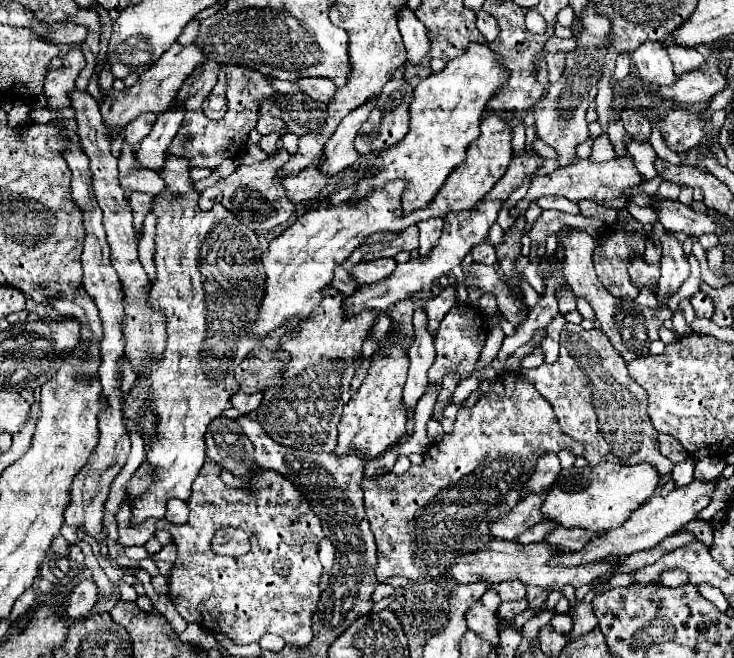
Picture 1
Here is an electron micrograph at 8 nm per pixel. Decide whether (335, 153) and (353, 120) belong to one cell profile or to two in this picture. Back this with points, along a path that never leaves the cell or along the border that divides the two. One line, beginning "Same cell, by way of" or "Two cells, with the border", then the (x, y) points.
Same cell, by way of (336, 153)

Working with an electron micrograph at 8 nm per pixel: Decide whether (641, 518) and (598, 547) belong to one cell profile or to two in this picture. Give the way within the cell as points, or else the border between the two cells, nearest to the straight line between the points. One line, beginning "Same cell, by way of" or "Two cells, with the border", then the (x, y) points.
Same cell, by way of (615, 539)

